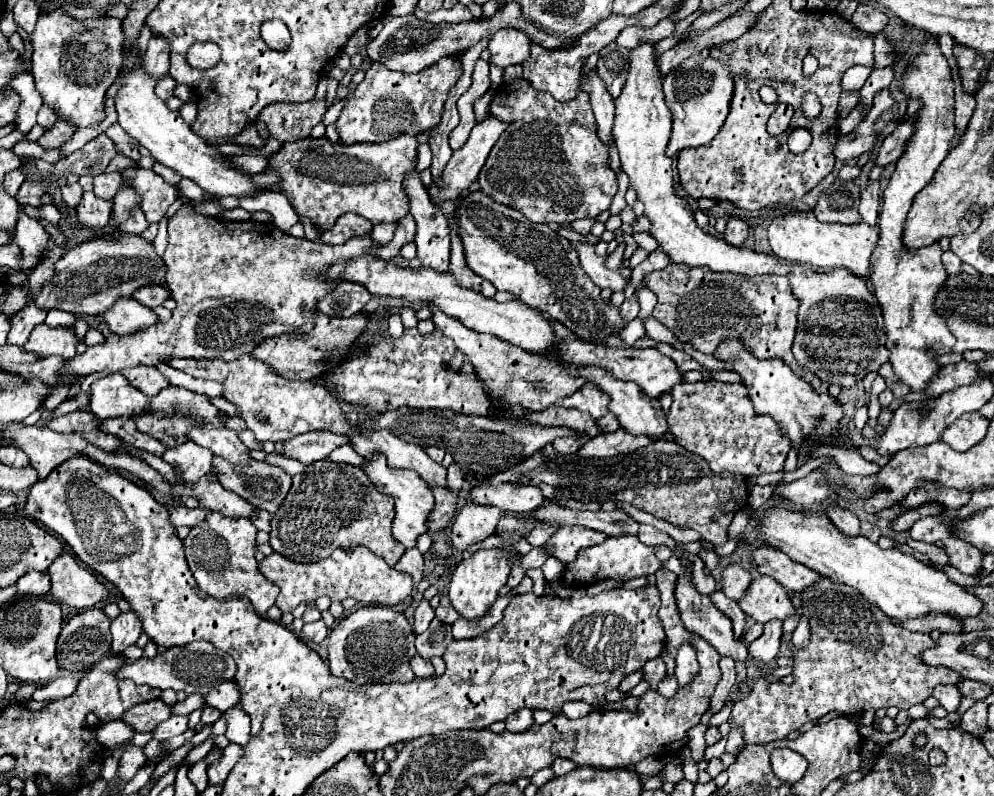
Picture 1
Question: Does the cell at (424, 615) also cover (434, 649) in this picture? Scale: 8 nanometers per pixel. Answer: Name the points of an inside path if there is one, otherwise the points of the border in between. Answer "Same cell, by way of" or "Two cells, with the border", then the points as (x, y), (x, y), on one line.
Two cells, with the border (417, 636), (420, 635), (420, 633), (423, 633), (430, 626), (430, 623), (432, 622), (432, 619), (434, 619), (435, 616)

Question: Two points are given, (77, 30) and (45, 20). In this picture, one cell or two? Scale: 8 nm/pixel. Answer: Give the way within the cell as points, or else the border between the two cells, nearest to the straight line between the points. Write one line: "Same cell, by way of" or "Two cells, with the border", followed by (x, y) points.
Same cell, by way of (61, 27)

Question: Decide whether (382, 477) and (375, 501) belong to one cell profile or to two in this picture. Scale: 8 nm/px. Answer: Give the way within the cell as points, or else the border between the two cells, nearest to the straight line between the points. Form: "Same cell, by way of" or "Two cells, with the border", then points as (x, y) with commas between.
Two cells, with the border (363, 468), (364, 473), (368, 474), (370, 481), (380, 490), (380, 493), (389, 495), (394, 500), (395, 515), (391, 526), (391, 532), (394, 536)

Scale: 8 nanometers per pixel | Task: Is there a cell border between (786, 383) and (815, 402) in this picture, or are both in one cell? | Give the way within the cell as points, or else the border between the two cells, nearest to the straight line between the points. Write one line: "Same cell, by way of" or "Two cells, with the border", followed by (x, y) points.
Same cell, by way of (800, 394)

